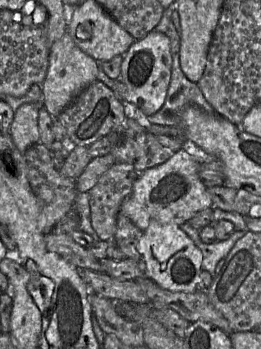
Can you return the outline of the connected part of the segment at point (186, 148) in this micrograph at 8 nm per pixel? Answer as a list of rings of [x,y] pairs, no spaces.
[[[185,142],[182,149],[175,152],[165,163],[140,174],[131,195],[121,205],[121,213],[144,231],[152,219],[180,226],[197,212],[213,208],[211,195],[199,177],[201,164],[213,160],[217,159],[200,151],[193,142]]]

